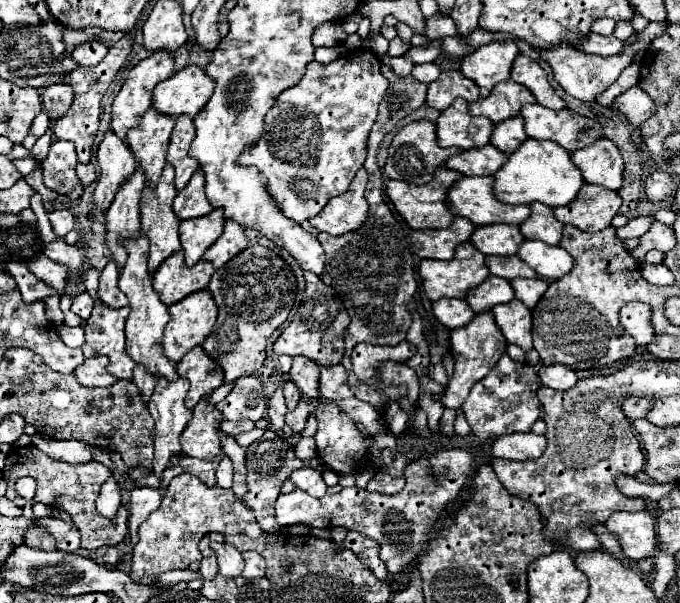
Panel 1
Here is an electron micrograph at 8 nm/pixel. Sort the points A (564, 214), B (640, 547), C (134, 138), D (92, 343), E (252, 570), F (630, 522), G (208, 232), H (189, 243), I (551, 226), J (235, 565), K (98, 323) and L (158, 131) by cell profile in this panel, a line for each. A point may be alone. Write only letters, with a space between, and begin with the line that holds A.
A
B F
C L
D K
E
G H
I
J

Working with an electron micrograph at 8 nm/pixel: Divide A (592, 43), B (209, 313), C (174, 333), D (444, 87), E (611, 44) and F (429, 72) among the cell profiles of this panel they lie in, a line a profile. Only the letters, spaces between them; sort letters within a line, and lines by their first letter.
A E
B C
D
F

